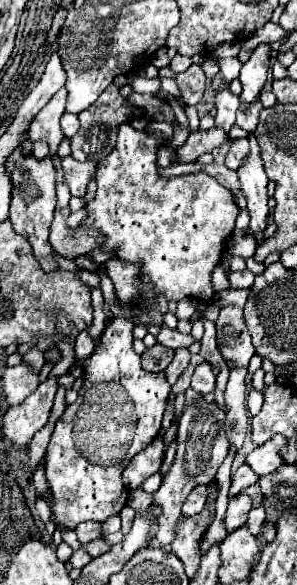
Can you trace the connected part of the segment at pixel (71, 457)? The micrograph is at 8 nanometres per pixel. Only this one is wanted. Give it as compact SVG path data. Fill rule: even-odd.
M76 403L66 407L50 437L50 445L46 451L46 477L52 487L52 511L58 525L74 531L82 521L104 523L108 517L118 515L128 497L122 497L126 495L126 487L122 483L122 467L96 467L96 463L84 461L84 455L80 455L80 451L72 447L76 445L76 439L72 439L72 419L76 419Z

